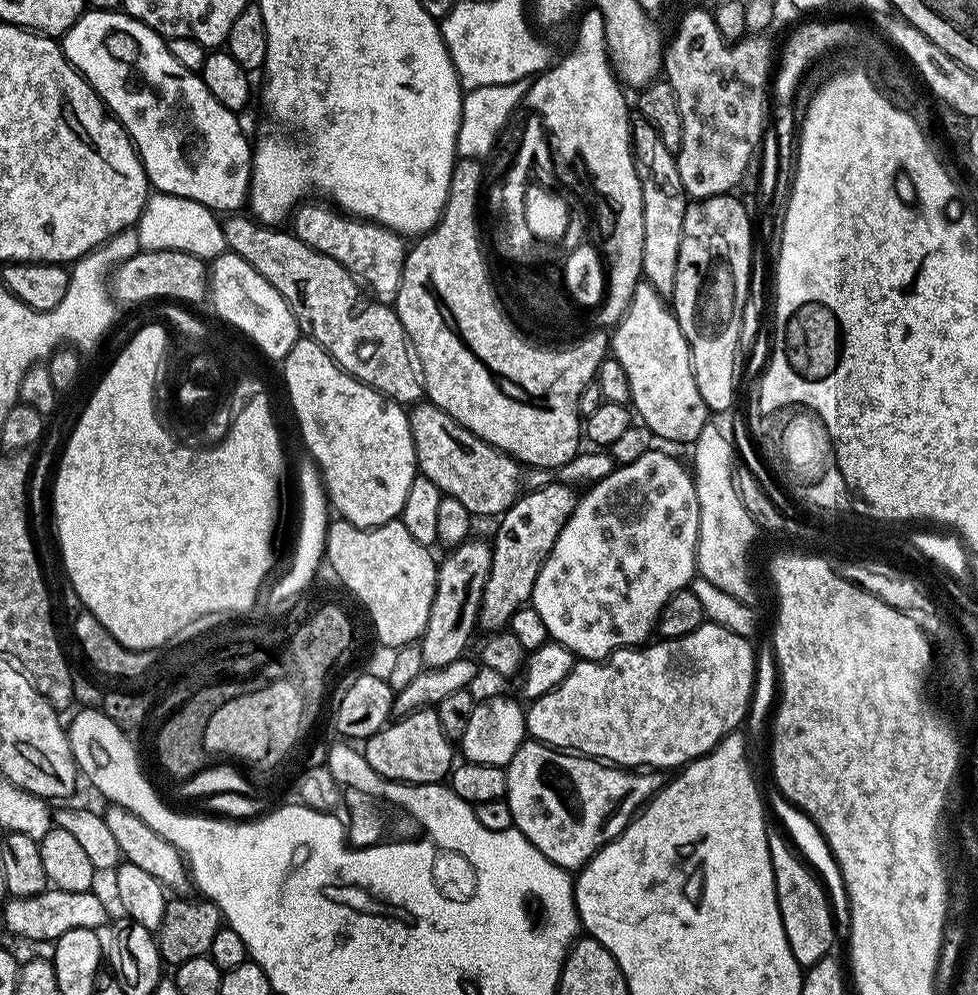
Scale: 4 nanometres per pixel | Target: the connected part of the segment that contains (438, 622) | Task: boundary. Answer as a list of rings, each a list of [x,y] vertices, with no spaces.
[[[469,538],[457,548],[451,549],[436,570],[436,593],[430,606],[430,618],[426,622],[424,635],[418,643],[422,650],[425,668],[450,666],[450,662],[461,659],[472,640],[472,631],[477,631],[480,619],[480,603],[486,590],[486,578],[490,570],[492,545],[487,539]]]

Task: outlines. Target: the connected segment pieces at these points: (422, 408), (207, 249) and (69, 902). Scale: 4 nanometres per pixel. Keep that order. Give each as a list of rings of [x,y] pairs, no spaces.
[[[421,402],[407,409],[410,430],[414,438],[416,466],[419,475],[430,478],[441,494],[458,498],[473,518],[503,516],[505,510],[521,495],[520,471],[522,465],[513,456],[490,446],[466,426],[462,426],[437,404]]]
[[[156,192],[149,195],[135,229],[140,239],[141,249],[146,252],[178,250],[186,254],[194,254],[205,262],[211,262],[226,251],[217,213],[205,204],[174,194]]]
[[[49,887],[47,890],[39,892],[37,896],[18,896],[9,899],[3,905],[4,908],[4,924],[16,936],[25,936],[28,940],[48,940],[54,942],[62,934],[66,934],[70,930],[78,930],[79,928],[91,928],[100,930],[109,923],[108,908],[102,901],[96,897],[95,891],[91,892],[71,892],[70,890],[58,890]]]

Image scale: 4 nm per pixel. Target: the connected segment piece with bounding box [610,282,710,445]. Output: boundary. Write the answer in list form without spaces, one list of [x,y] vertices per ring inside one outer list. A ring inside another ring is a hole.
[[[647,282],[637,283],[630,306],[624,317],[611,329],[610,352],[614,359],[626,370],[626,378],[630,382],[630,404],[635,415],[652,431],[653,437],[669,440],[672,444],[691,445],[702,434],[702,430],[710,422],[710,413],[706,402],[702,402],[702,394],[698,394],[698,382],[694,382],[692,369],[692,351],[676,321],[676,313],[672,311],[669,301],[654,290]]]

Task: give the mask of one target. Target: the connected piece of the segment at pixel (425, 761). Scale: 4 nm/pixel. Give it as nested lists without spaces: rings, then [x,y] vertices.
[[[435,707],[419,708],[408,716],[393,719],[362,744],[368,765],[384,779],[399,780],[401,784],[441,783],[454,767],[452,748],[453,741],[442,730]]]

